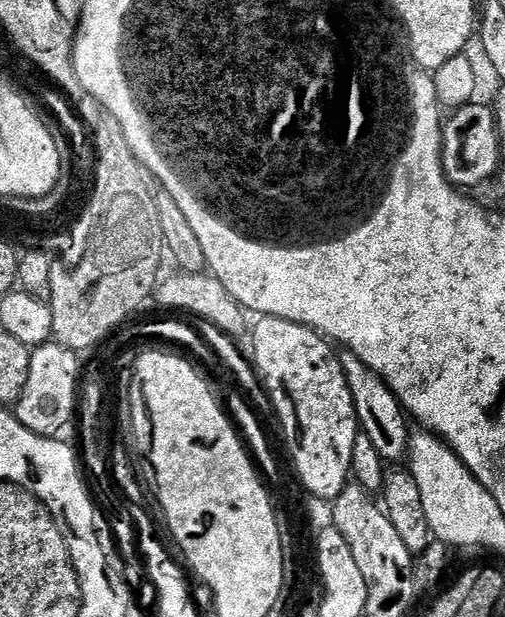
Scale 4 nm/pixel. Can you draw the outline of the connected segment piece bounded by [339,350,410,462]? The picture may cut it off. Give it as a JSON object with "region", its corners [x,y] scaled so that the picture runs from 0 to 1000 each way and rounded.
{"region":[[[675,569],[671,579],[685,613],[685,626],[693,626],[693,639],[701,645],[701,665],[711,699],[725,710],[733,710],[741,729],[749,729],[749,736],[762,749],[798,747],[808,736],[812,712],[812,699],[808,700],[812,681],[800,660],[788,652],[784,640],[776,637],[772,626],[764,626],[756,611],[741,600],[733,600],[733,593],[725,593],[725,587],[709,582],[699,571]]]}

